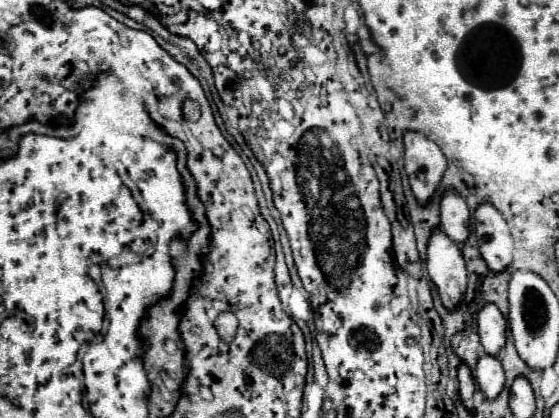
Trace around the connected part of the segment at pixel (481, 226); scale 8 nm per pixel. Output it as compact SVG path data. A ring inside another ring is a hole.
M484 203L474 213L474 233L482 259L492 271L504 271L514 259L514 241L500 211Z

